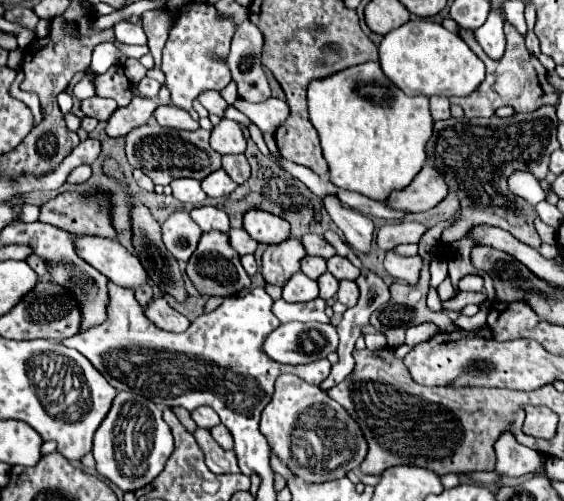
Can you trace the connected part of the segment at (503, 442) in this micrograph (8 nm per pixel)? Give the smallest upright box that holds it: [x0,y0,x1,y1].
[495,433,545,477]

